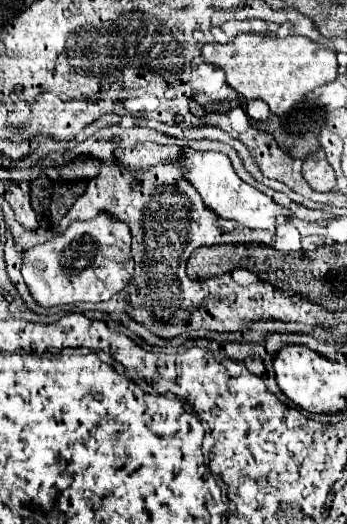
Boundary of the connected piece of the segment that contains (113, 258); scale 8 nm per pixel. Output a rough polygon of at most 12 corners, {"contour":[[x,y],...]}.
{"contour":[[102,211],[24,253],[46,309],[134,277],[130,227]]}

